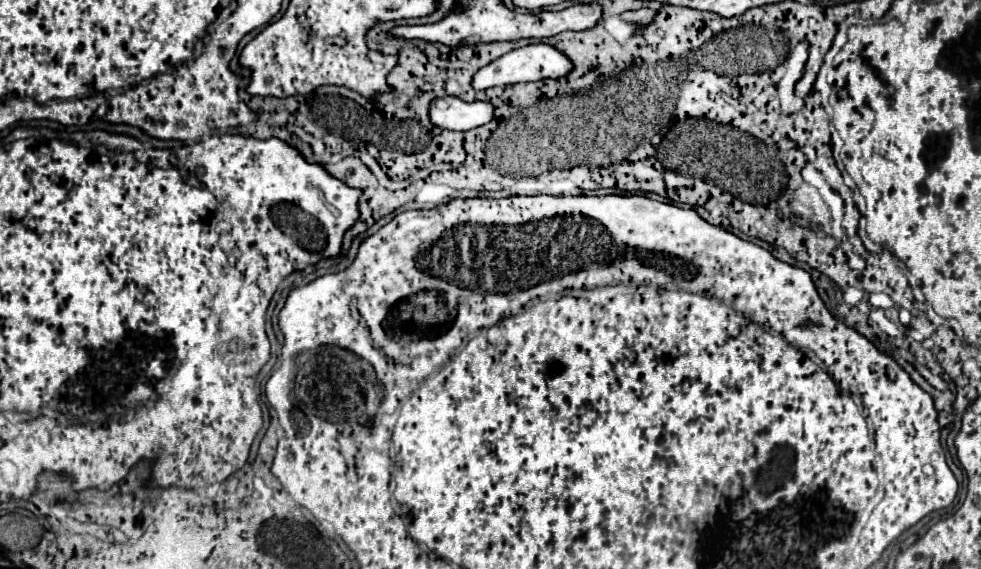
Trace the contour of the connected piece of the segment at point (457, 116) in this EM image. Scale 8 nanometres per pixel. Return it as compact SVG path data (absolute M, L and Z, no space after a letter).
M454 96L436 98L430 106L430 122L446 130L472 130L494 120L492 102L464 102Z

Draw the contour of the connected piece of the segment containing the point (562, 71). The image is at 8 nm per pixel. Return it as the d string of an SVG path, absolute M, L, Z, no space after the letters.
M538 42L538 44L528 44L524 48L516 48L508 54L504 54L504 58L498 58L496 62L490 62L488 66L484 66L482 70L476 72L472 86L476 90L486 90L492 86L508 86L508 84L518 84L518 82L538 82L538 80L546 80L546 78L562 78L568 72L572 72L574 64L572 60L560 52L558 48Z

